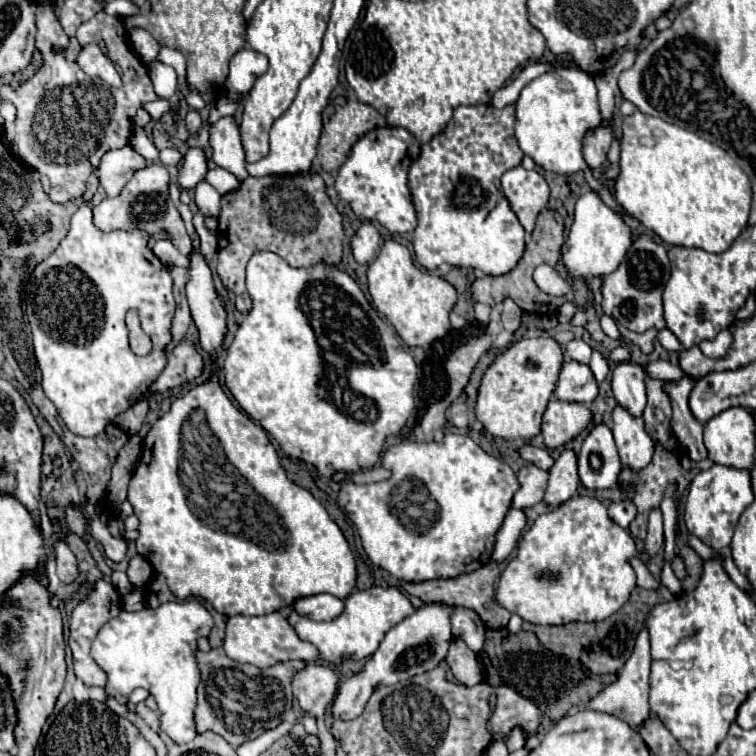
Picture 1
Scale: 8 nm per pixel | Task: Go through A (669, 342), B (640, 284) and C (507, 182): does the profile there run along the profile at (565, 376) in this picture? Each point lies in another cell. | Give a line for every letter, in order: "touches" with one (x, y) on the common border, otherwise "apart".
A: apart
B: apart
C: apart

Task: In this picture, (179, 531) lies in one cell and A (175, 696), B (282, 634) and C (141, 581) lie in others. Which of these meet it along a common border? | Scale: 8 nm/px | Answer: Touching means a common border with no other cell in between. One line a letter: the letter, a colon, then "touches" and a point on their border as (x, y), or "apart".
A: touches (194, 598)
B: touches (255, 615)
C: touches (147, 560)

